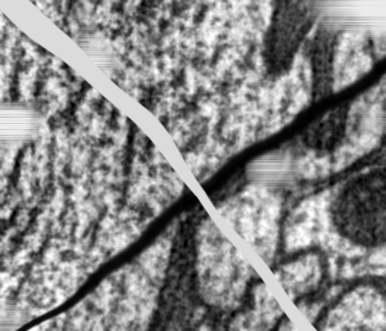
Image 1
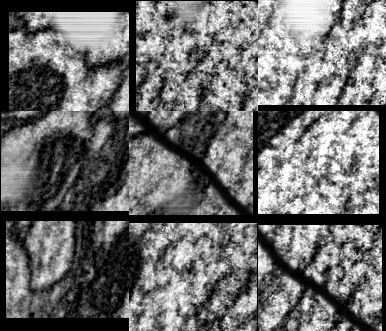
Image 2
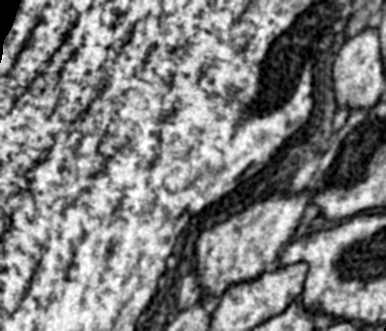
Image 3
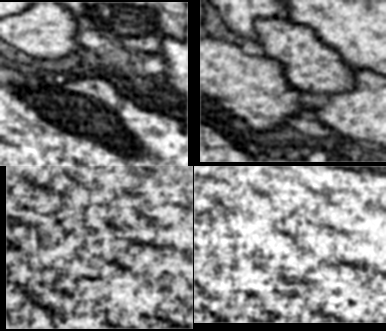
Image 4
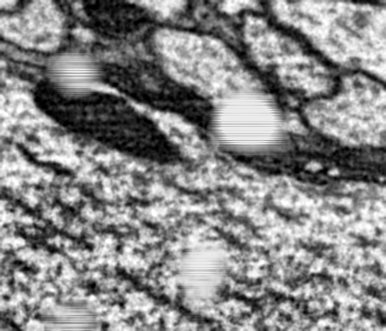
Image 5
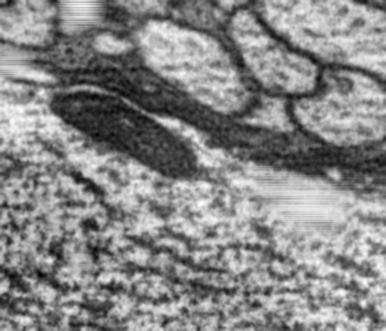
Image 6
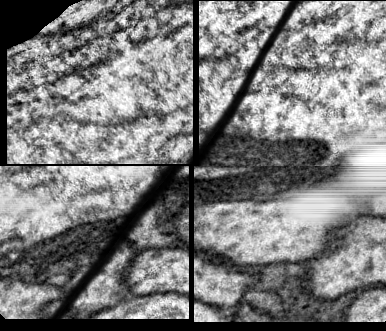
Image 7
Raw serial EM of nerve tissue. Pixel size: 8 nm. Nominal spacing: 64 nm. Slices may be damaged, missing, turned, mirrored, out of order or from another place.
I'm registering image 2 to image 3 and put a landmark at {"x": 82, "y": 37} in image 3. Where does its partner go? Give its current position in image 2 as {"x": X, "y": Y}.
{"x": 204, "y": 60}

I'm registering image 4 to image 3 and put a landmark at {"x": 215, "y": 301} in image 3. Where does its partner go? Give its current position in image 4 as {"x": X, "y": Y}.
{"x": 323, "y": 97}

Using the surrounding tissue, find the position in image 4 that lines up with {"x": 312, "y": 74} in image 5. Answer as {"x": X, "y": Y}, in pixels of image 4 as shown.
{"x": 315, "y": 68}

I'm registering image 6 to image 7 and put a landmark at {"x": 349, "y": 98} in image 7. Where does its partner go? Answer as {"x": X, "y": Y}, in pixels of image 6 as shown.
{"x": 26, "y": 137}

